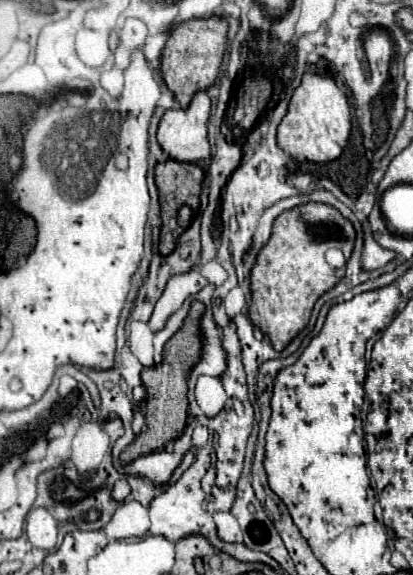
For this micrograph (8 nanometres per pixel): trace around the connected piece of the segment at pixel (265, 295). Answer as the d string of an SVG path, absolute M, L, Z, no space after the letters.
M305 203L283 211L271 231L271 239L259 251L251 269L251 305L249 319L269 339L275 351L283 351L309 323L315 301L335 287L345 269L333 269L325 261L325 251L337 247L345 259L351 257L355 229L337 209L323 203Z

